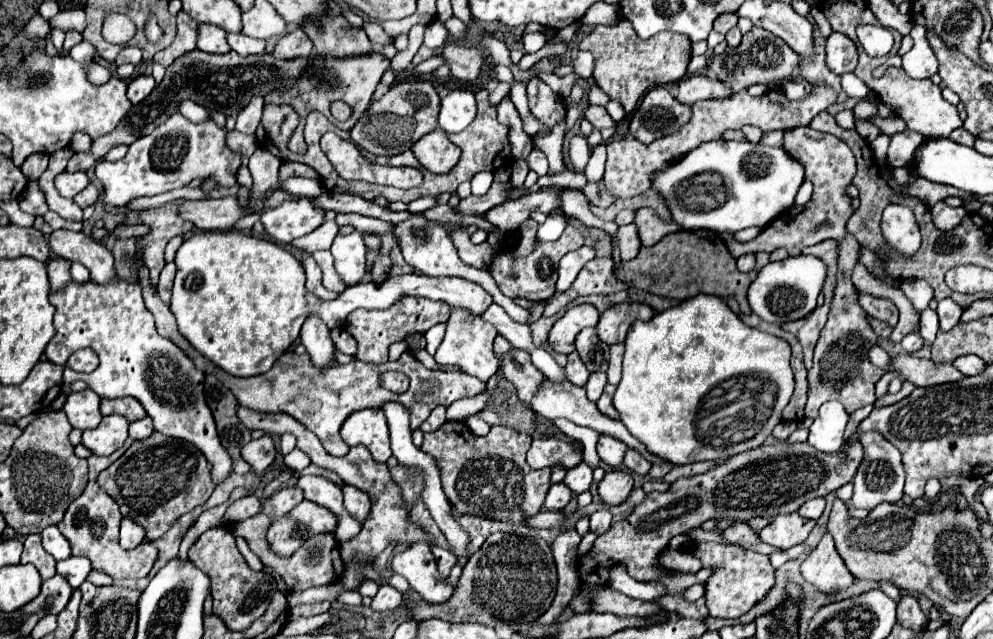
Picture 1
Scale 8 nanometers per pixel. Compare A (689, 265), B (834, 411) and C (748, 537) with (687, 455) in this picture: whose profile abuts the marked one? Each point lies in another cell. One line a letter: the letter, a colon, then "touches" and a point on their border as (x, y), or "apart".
A: touches (703, 293)
B: apart
C: apart

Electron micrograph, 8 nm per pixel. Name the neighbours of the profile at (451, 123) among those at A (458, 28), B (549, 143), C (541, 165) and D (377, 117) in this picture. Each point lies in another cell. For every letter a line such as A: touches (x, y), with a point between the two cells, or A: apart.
A: apart
B: apart
C: apart
D: touches (439, 112)

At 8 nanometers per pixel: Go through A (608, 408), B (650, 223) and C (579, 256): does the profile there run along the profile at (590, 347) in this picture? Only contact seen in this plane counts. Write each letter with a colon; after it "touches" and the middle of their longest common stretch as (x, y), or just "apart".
A: apart
B: apart
C: apart

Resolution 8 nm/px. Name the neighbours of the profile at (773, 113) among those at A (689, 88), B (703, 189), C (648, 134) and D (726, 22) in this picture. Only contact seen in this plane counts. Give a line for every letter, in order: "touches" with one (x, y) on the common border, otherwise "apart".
A: touches (712, 99)
B: touches (680, 157)
C: touches (664, 135)
D: apart

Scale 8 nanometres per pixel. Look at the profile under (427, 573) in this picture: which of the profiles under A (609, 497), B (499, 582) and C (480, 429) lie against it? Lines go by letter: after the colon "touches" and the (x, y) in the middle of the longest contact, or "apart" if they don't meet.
A: apart
B: touches (441, 602)
C: apart

